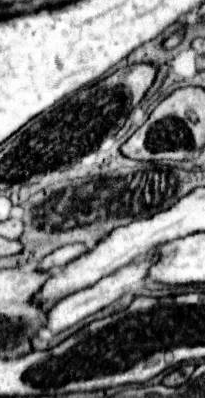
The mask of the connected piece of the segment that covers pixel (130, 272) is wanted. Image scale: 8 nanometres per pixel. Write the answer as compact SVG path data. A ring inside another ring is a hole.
M150 254L150 256L146 256L146 258L138 258L138 260L134 260L132 264L116 270L114 274L100 278L100 282L96 282L96 284L92 284L92 286L88 286L88 288L84 288L84 290L78 290L76 294L70 294L68 298L62 298L62 300L50 310L46 328L48 328L52 334L58 334L58 332L62 332L62 330L78 324L78 322L84 320L86 316L96 314L98 310L110 306L110 304L116 302L132 284L138 284L138 282L146 280L148 270L150 270L150 266L152 266L156 260L158 260L158 254Z

